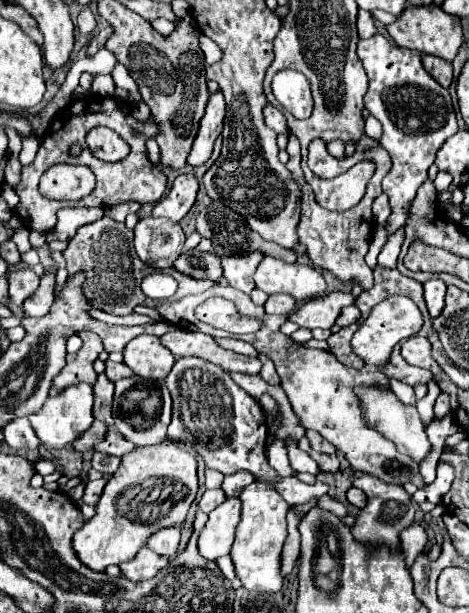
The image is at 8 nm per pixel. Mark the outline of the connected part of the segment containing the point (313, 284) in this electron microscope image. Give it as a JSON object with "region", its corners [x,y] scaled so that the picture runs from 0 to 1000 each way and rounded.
{"region":[[[565,418],[544,444],[544,463],[565,480],[620,480],[633,493],[684,483],[697,470],[684,444],[646,431],[612,431],[595,421]]]}

